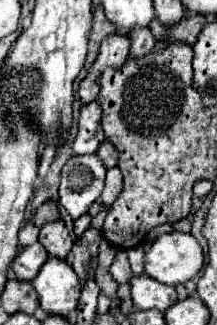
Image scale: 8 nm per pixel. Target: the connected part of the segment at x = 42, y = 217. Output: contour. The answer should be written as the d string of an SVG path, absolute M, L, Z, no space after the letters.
M46 201L46 203L42 203L42 205L38 207L38 211L36 211L36 215L34 215L34 225L36 225L36 227L42 227L42 225L46 225L48 221L56 221L56 219L60 219L58 205L56 205L54 201Z

